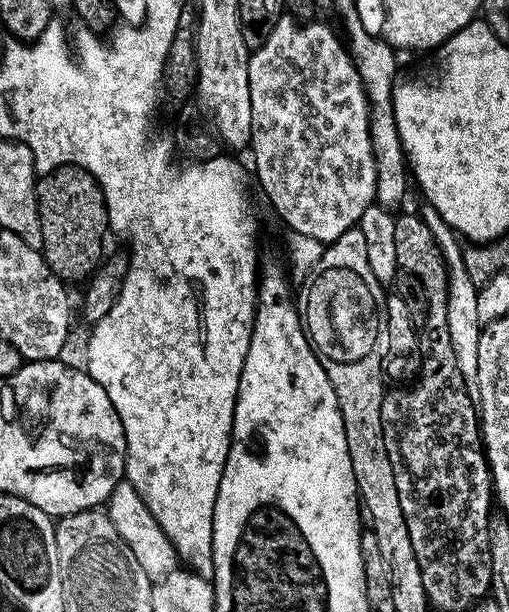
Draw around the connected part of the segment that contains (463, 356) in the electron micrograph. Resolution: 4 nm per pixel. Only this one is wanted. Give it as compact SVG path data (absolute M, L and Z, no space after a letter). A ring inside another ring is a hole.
M429 204L423 206L422 216L426 227L430 227L432 237L444 257L444 266L448 269L448 302L446 303L446 327L450 331L450 347L454 347L454 359L458 371L462 371L464 385L473 399L478 398L478 339L482 328L478 319L478 295L480 290L470 279L470 271L466 271L464 249L461 238L455 229L452 229L438 211ZM461 244L461 245L460 245Z

